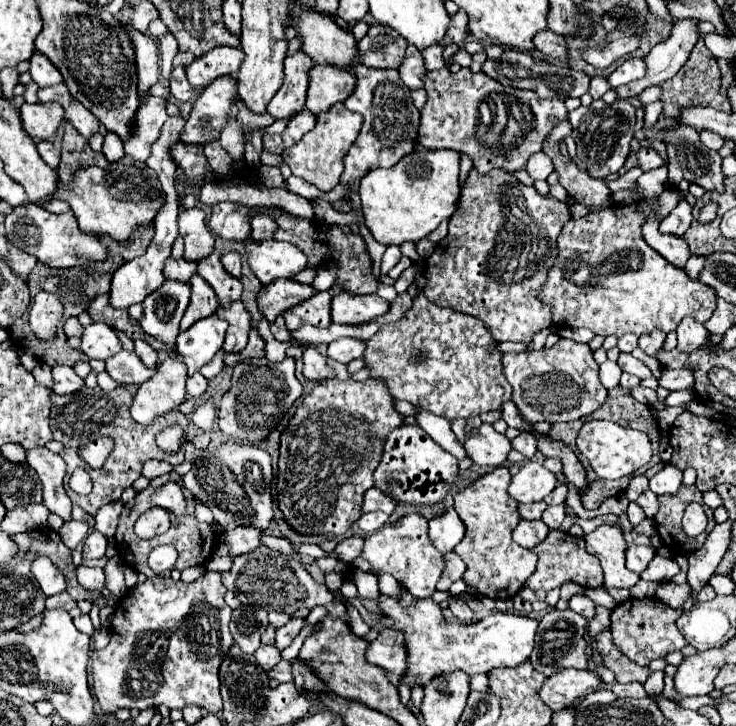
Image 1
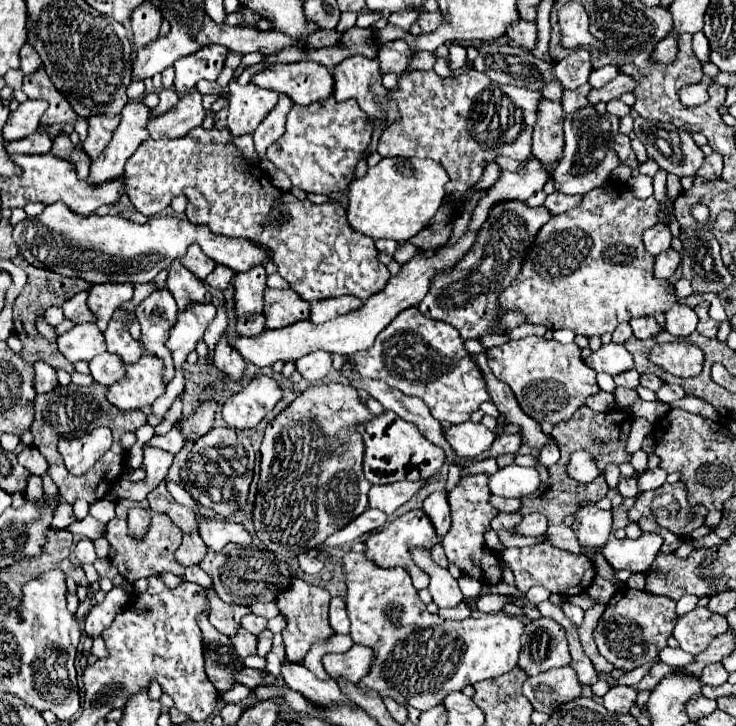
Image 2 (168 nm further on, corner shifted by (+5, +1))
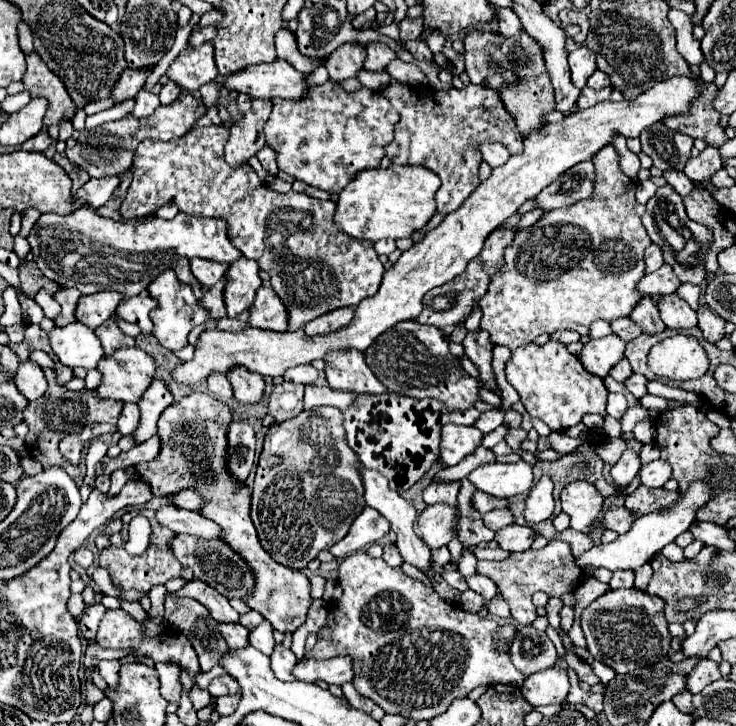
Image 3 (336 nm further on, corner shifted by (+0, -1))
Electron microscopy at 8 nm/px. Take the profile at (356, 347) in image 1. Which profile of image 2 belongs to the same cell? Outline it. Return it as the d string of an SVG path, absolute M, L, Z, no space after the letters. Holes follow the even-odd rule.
M313 352L295 362L295 370L309 382L321 380L331 368L331 354L327 352Z

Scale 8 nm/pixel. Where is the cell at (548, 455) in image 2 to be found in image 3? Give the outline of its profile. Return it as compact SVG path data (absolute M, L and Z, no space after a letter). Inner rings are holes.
M552 432L552 434L548 436L548 440L550 440L550 448L552 448L556 454L564 456L564 454L576 450L576 446L582 442L582 436L580 436L580 438L570 438L566 432Z

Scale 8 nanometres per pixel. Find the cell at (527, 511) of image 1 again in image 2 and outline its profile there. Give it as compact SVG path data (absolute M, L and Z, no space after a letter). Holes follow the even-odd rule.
M491 496L491 504L495 504L495 508L501 512L517 512L521 506L519 500L507 500L501 496Z

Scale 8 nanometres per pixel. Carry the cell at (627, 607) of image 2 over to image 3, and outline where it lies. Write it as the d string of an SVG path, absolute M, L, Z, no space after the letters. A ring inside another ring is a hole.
M610 590L594 600L582 614L582 630L586 634L588 652L614 668L618 674L628 674L634 668L656 664L670 652L672 636L666 626L664 606L658 596L650 596L642 590Z

